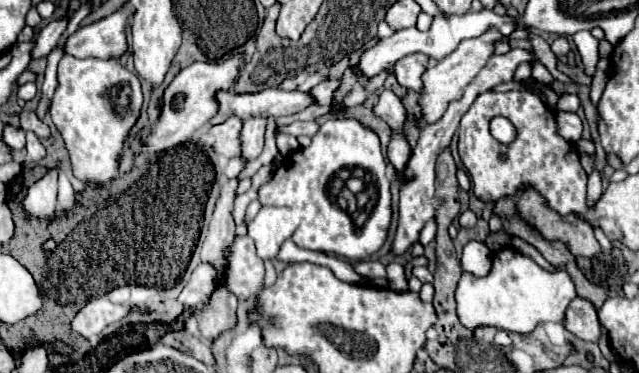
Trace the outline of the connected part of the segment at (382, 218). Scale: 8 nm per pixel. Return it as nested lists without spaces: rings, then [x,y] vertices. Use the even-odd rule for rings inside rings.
[[[331,117],[321,125],[319,133],[313,135],[309,147],[295,151],[281,163],[281,167],[277,167],[271,181],[259,189],[259,201],[261,205],[291,207],[301,215],[301,225],[293,235],[293,241],[299,247],[331,253],[349,261],[363,261],[377,253],[387,239],[387,229],[391,223],[389,185],[377,133],[361,125],[357,119]],[[339,167],[371,167],[371,171],[375,171],[375,179],[379,179],[379,203],[375,203],[375,211],[367,215],[367,223],[363,223],[363,227],[355,227],[355,219],[351,219],[351,215],[343,215],[339,207],[331,207],[331,203],[327,203],[327,179],[331,179]]]

